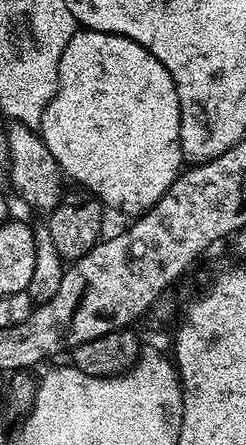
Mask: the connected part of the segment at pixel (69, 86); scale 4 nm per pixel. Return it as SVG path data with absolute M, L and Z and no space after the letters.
M78 30L63 50L57 92L41 116L39 132L68 179L78 180L78 185L92 192L106 209L114 208L136 218L163 198L182 171L180 121L177 87L163 62L126 36Z

